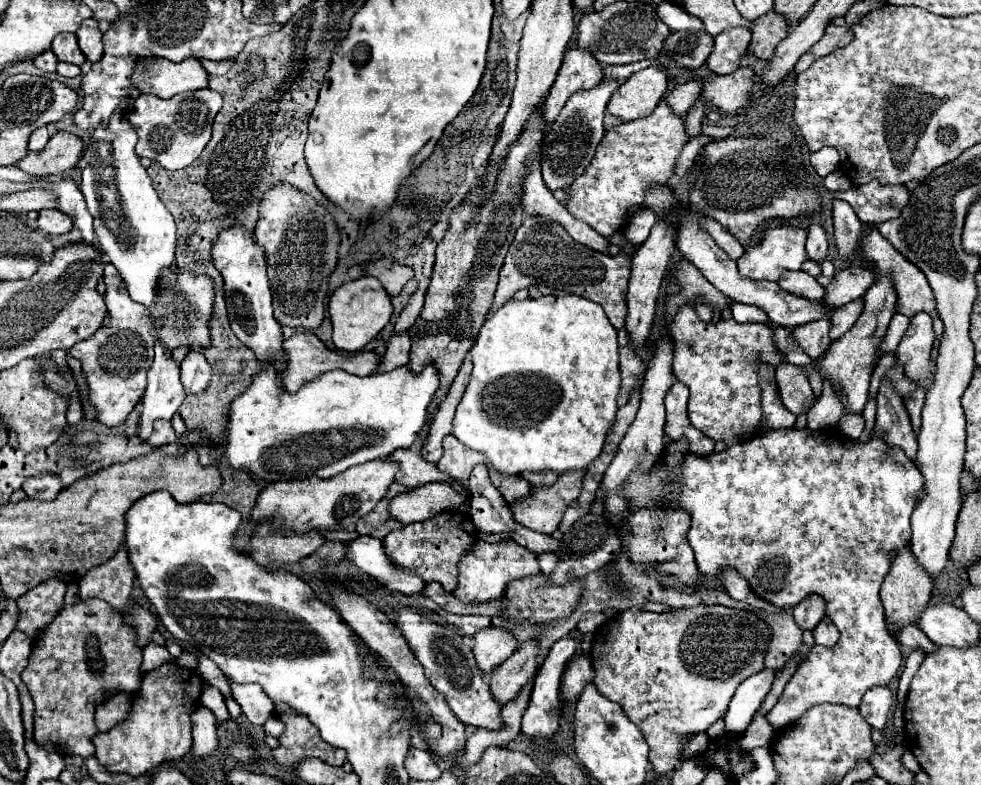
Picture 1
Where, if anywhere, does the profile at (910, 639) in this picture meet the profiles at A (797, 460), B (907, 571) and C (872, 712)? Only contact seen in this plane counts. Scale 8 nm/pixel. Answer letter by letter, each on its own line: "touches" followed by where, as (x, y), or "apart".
A: touches (898, 642)
B: touches (903, 624)
C: apart

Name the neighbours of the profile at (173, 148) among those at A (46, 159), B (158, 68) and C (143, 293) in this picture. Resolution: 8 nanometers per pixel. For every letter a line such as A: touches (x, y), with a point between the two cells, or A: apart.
A: apart
B: touches (173, 95)
C: touches (136, 134)

